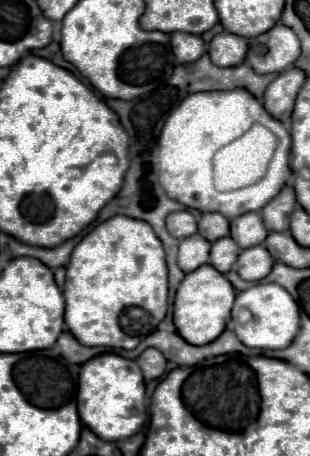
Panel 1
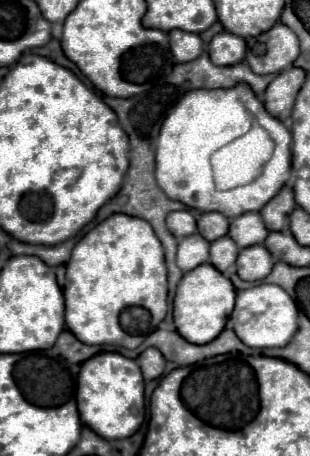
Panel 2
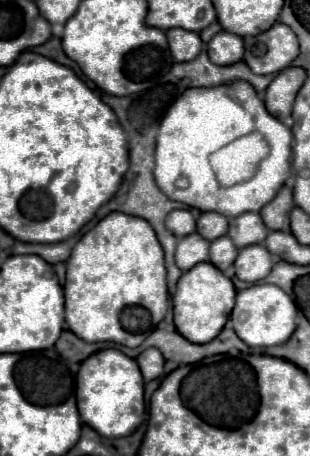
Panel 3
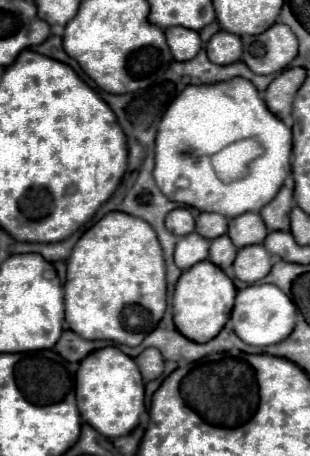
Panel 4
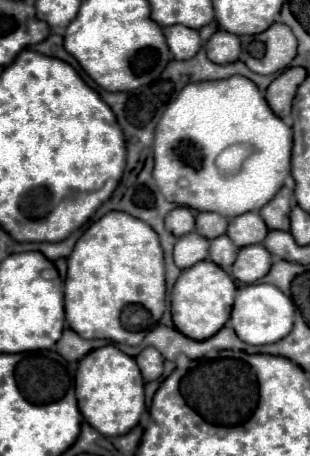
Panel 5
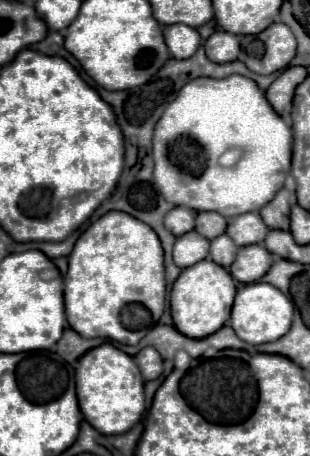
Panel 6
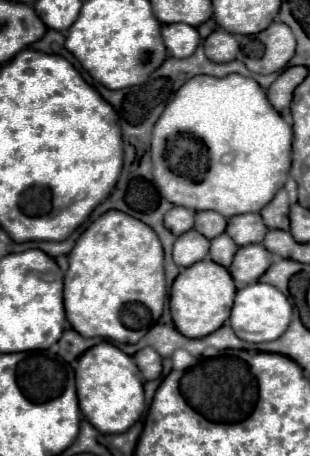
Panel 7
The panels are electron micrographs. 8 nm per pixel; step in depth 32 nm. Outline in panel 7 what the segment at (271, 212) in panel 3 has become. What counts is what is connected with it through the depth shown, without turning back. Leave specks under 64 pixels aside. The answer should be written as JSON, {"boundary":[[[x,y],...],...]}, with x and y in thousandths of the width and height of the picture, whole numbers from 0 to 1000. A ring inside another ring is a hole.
{"boundary":[[[903,417],[884,439],[839,465],[852,478],[852,491],[865,500],[897,500],[897,504],[935,504],[929,487],[929,430],[923,417]]]}

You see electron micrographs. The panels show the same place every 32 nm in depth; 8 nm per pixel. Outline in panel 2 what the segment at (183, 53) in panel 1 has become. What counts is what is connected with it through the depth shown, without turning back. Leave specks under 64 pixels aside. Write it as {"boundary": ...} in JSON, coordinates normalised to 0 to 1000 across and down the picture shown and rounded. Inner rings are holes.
{"boundary":[[[555,66],[555,70],[542,70],[542,79],[548,79],[548,105],[555,105],[568,136],[613,136],[645,123],[652,88],[639,75]]]}

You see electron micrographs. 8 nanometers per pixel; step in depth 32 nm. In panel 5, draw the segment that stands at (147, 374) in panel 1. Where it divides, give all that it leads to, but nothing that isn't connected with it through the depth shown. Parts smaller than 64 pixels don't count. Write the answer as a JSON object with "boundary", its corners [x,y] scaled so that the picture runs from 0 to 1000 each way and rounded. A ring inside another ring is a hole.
{"boundary":[[[465,763],[445,781],[439,781],[439,798],[465,825],[471,838],[484,833],[503,833],[523,825],[523,798],[529,798],[529,785],[516,781],[516,772],[503,763]]]}

